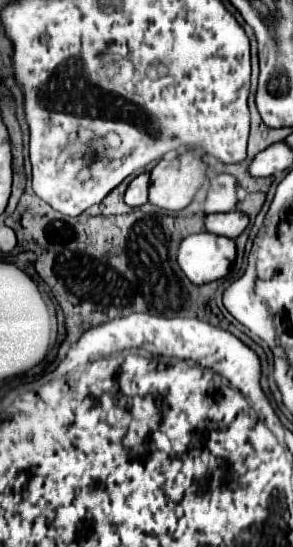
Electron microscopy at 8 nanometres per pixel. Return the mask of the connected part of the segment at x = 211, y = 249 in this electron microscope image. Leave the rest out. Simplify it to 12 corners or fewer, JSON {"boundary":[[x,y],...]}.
{"boundary":[[190,235],[178,249],[180,269],[196,285],[224,277],[234,241]]}

